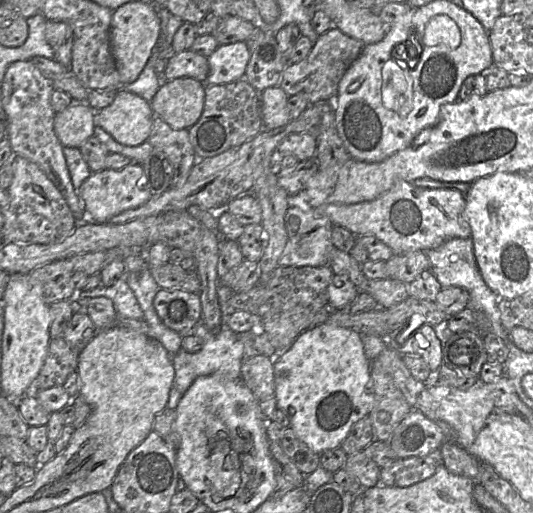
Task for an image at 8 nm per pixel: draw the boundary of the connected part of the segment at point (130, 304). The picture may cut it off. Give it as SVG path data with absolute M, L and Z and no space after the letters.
M118 279L113 286L100 285L84 292L77 292L76 297L105 297L113 302L120 318L141 320L144 313L129 285L124 279Z

